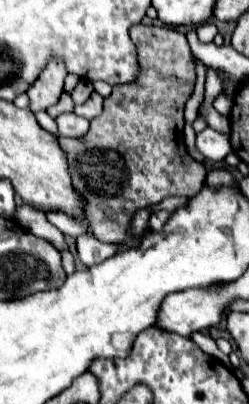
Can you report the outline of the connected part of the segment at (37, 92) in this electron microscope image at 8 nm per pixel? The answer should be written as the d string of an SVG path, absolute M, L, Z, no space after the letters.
M56 60L48 62L46 70L42 70L38 80L28 90L28 96L30 96L30 106L28 108L30 108L30 112L48 110L50 106L54 106L62 96L64 78L66 78L64 64L56 62Z

